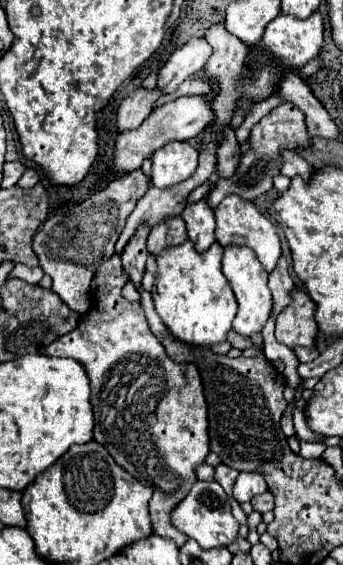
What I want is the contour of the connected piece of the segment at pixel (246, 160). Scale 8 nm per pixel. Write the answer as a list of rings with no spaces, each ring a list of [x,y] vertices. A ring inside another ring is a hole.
[[[283,103],[269,111],[253,129],[251,129],[251,147],[245,155],[241,155],[241,163],[233,177],[219,177],[217,183],[211,187],[207,193],[205,201],[209,203],[211,209],[217,209],[217,205],[227,197],[227,195],[239,195],[245,201],[253,201],[255,197],[267,193],[273,187],[273,177],[279,175],[279,151],[283,149],[297,149],[297,147],[307,147],[309,145],[309,133],[305,127],[305,115],[289,103]]]

